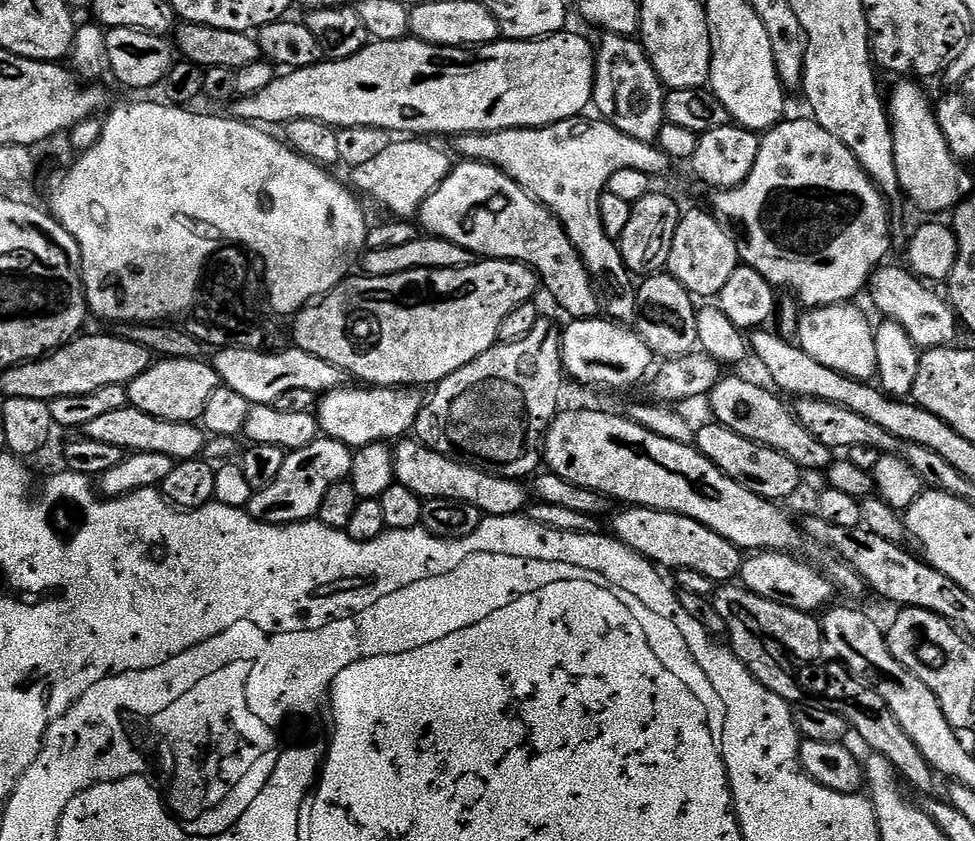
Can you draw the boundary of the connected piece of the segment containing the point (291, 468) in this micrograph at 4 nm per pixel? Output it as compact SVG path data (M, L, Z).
M321 435L310 446L293 448L282 462L278 478L266 486L266 490L253 492L246 511L258 522L267 524L297 524L303 520L319 517L322 498L326 490L339 480L348 480L352 475L353 449L338 442L332 436Z

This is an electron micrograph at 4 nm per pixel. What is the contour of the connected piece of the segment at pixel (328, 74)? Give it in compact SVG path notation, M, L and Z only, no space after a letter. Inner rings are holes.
M571 30L555 32L553 36L543 36L540 40L506 40L501 38L495 40L493 44L478 44L467 48L443 48L437 44L427 44L415 38L405 38L394 42L377 40L369 42L362 50L358 50L358 54L354 54L350 58L342 58L341 60L325 58L319 64L309 68L294 68L277 75L276 80L270 82L270 86L266 86L266 90L258 90L252 96L241 95L239 98L232 100L230 104L230 107L232 107L231 115L237 120L255 122L260 126L272 126L268 124L283 126L290 123L294 118L314 118L318 122L326 122L332 125L337 130L356 126L378 127L384 128L391 134L411 134L416 138L436 138L432 136L455 138L464 136L467 132L497 132L507 128L541 128L547 124L568 120L571 116L581 115L593 103L596 55L593 41L590 42L586 37L579 36L578 33L571 32Z

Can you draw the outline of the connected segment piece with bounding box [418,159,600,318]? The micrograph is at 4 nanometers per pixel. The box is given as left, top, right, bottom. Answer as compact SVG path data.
M461 159L448 173L442 186L438 186L438 190L434 190L434 194L427 196L420 204L418 224L425 233L454 242L472 253L473 257L516 260L520 264L527 264L535 269L543 287L544 284L548 287L549 294L569 312L569 317L592 318L599 313L596 312L600 308L600 300L596 297L597 285L588 272L584 259L564 233L559 220L544 205L538 203L522 185L493 164L484 164L481 160Z

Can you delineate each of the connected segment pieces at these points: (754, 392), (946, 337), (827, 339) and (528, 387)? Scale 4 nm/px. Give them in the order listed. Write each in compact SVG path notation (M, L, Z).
M727 376L717 380L710 393L715 423L734 430L734 434L742 434L742 438L750 438L762 446L770 446L786 454L786 458L790 458L802 470L827 469L834 459L833 449L827 448L819 438L810 434L810 430L806 430L806 426L796 417L795 407L787 404L783 395L777 394L771 387L763 388L752 380Z
M885 262L872 273L870 293L872 304L881 312L881 317L897 320L906 334L921 350L929 348L946 348L957 343L956 328L958 317L955 308L943 295L935 292L935 287L929 286L915 272L907 267Z
M855 303L830 304L825 308L813 308L805 311L796 327L794 336L802 350L810 354L822 366L830 366L830 370L838 370L855 380L871 381L876 376L876 351L874 350L873 321L864 317Z
M542 318L534 330L526 334L526 338L505 344L498 342L486 350L486 354L474 358L474 362L462 366L462 370L454 370L454 374L435 385L433 392L436 393L425 399L424 408L416 419L415 439L433 452L441 452L443 456L455 457L457 453L465 452L460 454L471 458L489 472L505 476L507 480L523 481L524 476L531 477L541 467L544 436L552 419L562 408L560 387L566 381L566 373L560 353L561 335L559 327L556 329L548 318Z

